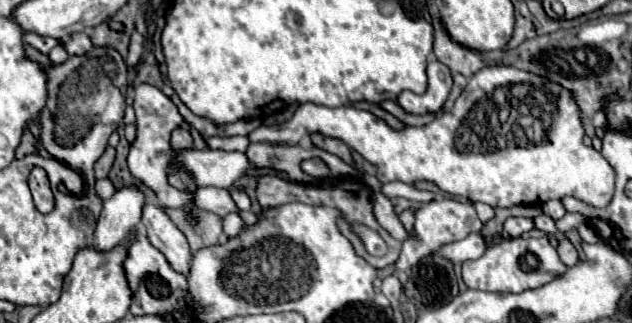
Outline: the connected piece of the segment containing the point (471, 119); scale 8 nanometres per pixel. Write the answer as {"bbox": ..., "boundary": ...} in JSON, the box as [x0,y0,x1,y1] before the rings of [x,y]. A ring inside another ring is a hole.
{"bbox":[247,65,615,207],"boundary":[[[497,65],[497,67],[485,67],[481,71],[477,71],[471,79],[469,85],[465,87],[465,91],[459,95],[459,99],[455,101],[453,109],[443,113],[441,117],[433,119],[427,125],[421,127],[411,127],[405,125],[405,129],[391,129],[383,119],[375,117],[369,111],[363,109],[355,109],[355,107],[325,107],[325,105],[315,105],[315,103],[303,103],[299,105],[299,109],[295,111],[295,115],[285,121],[285,123],[277,123],[269,127],[271,133],[263,133],[263,125],[257,127],[255,131],[251,131],[247,137],[253,143],[261,143],[261,141],[271,141],[271,143],[287,143],[287,145],[297,145],[301,141],[301,137],[311,135],[311,133],[321,133],[327,137],[337,137],[341,141],[345,141],[351,149],[355,149],[359,155],[363,155],[367,161],[371,161],[377,167],[377,179],[381,183],[389,183],[389,181],[403,181],[409,185],[415,185],[417,181],[431,181],[435,183],[441,191],[447,191],[451,195],[457,197],[467,197],[471,201],[483,201],[491,207],[513,207],[513,205],[543,205],[545,201],[551,199],[563,199],[563,197],[575,197],[587,205],[593,207],[607,207],[607,203],[611,201],[611,195],[615,191],[615,171],[613,167],[603,159],[603,155],[599,151],[595,151],[593,147],[587,147],[583,143],[585,137],[585,129],[581,123],[581,115],[579,115],[579,107],[575,107],[575,99],[571,99],[571,91],[563,91],[563,87],[559,87],[559,83],[551,83],[549,79],[543,79],[541,75],[531,75],[529,71],[519,71],[517,67],[509,67],[509,65]]]}

